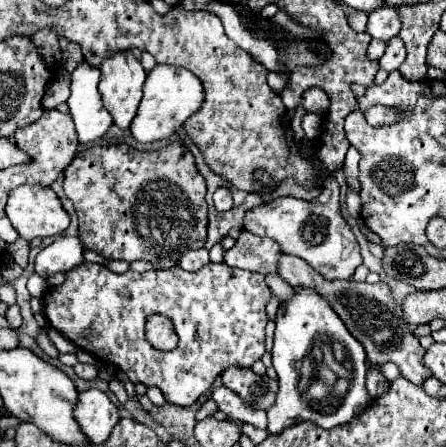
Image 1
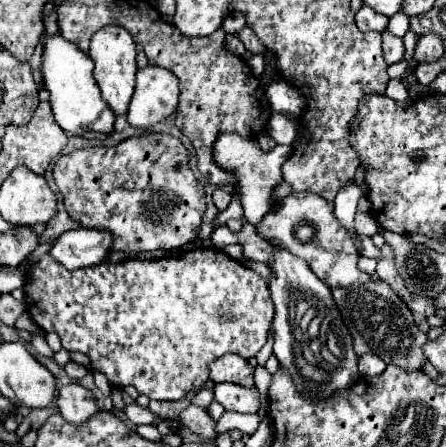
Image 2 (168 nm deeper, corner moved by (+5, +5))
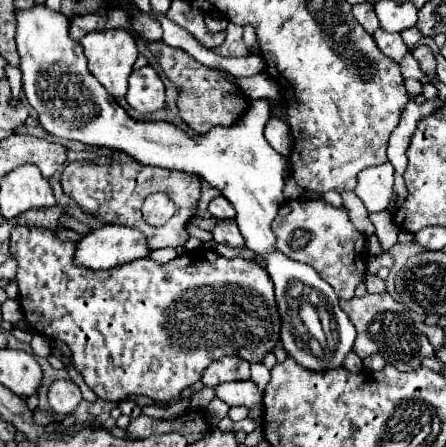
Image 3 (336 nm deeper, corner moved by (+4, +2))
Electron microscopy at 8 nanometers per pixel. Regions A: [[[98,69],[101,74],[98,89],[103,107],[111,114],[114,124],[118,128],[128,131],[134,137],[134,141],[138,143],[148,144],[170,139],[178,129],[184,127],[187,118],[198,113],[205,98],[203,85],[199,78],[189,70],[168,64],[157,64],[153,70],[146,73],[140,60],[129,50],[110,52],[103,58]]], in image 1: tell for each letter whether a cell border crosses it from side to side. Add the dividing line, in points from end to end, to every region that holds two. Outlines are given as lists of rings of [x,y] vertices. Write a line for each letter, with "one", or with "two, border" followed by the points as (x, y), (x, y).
A: two, border (146, 73), (141, 86), (141, 99), (128, 130)

